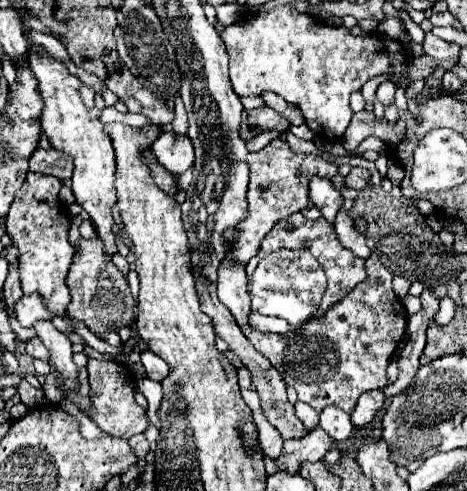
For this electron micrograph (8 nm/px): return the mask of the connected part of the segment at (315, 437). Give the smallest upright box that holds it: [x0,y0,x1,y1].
[277,428,337,472]

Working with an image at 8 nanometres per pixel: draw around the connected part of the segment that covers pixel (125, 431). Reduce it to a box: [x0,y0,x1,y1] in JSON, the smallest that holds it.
[89,360,147,438]

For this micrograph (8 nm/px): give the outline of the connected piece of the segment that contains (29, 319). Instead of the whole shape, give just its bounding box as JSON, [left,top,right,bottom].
[15,294,57,328]

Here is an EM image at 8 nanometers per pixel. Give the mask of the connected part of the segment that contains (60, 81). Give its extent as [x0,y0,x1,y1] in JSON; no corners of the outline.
[29,44,117,254]

